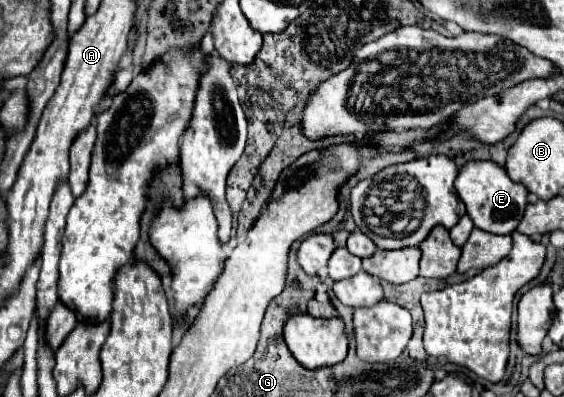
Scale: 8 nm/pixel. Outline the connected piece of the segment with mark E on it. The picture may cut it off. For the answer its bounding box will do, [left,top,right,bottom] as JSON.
[454,160,528,234]

